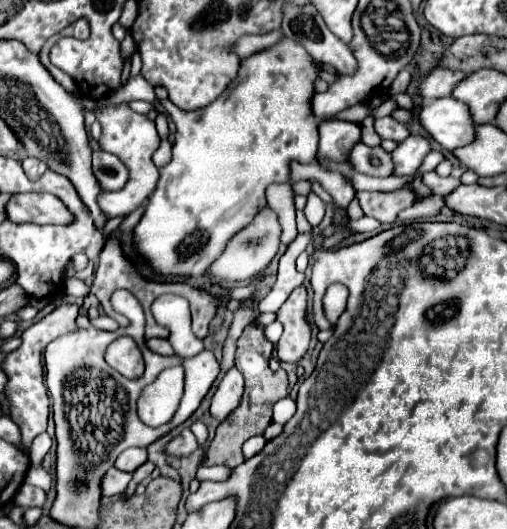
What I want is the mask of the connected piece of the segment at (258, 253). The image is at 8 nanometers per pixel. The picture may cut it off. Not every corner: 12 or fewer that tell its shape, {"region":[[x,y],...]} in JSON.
{"region":[[267,207],[209,267],[233,283],[261,275],[281,225]]}

